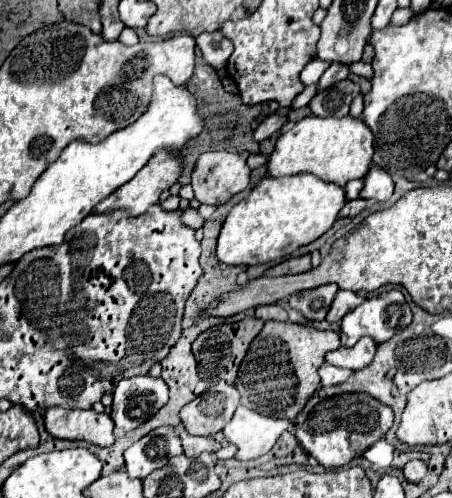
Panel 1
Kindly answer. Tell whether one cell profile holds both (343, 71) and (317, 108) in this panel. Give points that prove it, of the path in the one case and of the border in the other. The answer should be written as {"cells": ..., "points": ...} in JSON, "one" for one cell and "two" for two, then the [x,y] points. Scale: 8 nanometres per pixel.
{"cells":"two","points":[[318,93],[328,89],[328,87],[331,87],[338,81],[350,78]]}

